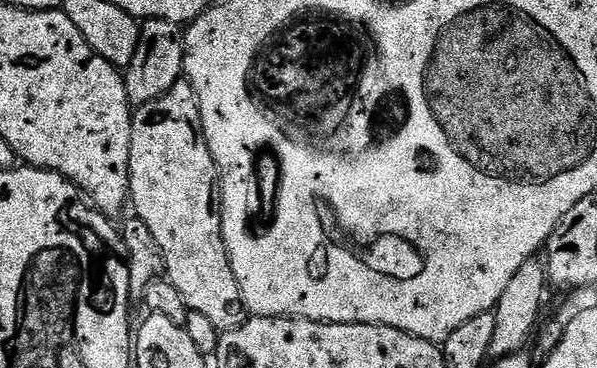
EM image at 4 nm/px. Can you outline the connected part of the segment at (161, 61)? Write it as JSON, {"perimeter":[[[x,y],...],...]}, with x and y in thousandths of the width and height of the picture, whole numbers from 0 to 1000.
{"perimeter":[[[258,46],[238,54],[236,103],[226,128],[226,160],[208,190],[209,245],[218,288],[245,285],[270,258],[280,258],[313,188],[313,90],[308,76],[280,52]]]}

